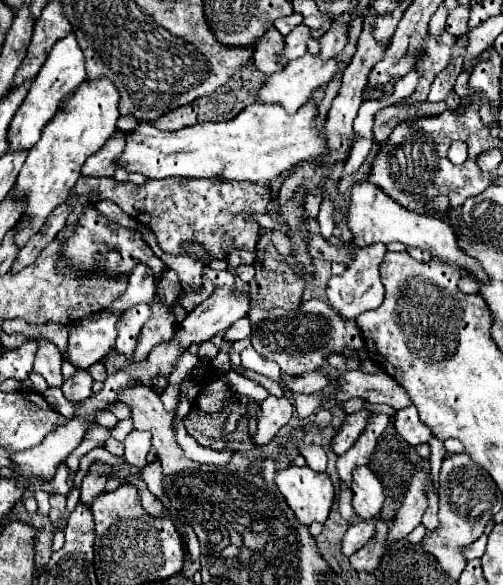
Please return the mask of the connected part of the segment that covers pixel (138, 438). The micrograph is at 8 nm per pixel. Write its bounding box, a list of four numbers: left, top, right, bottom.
[124,430,152,468]

